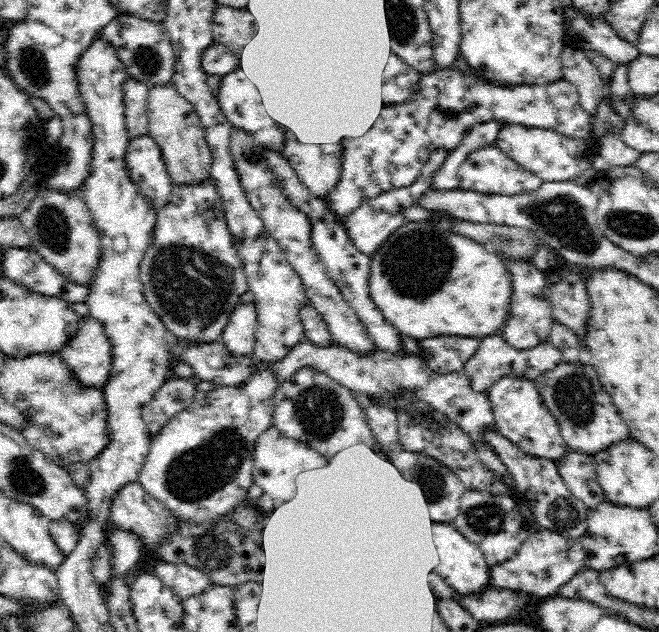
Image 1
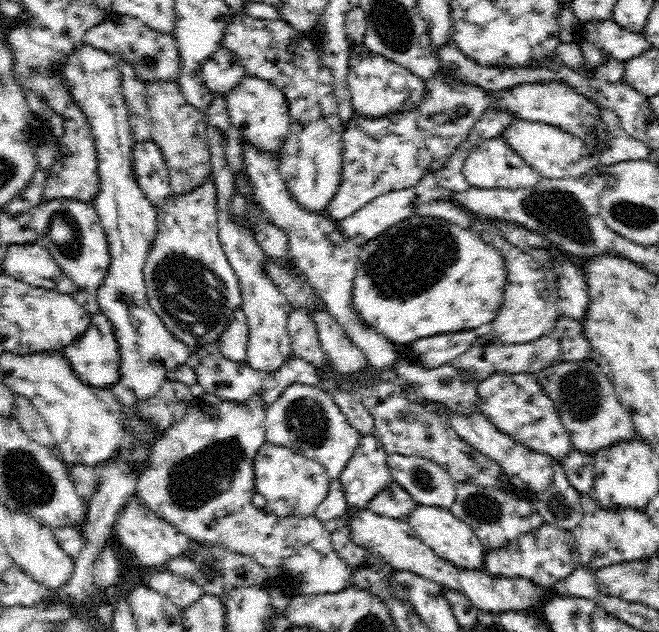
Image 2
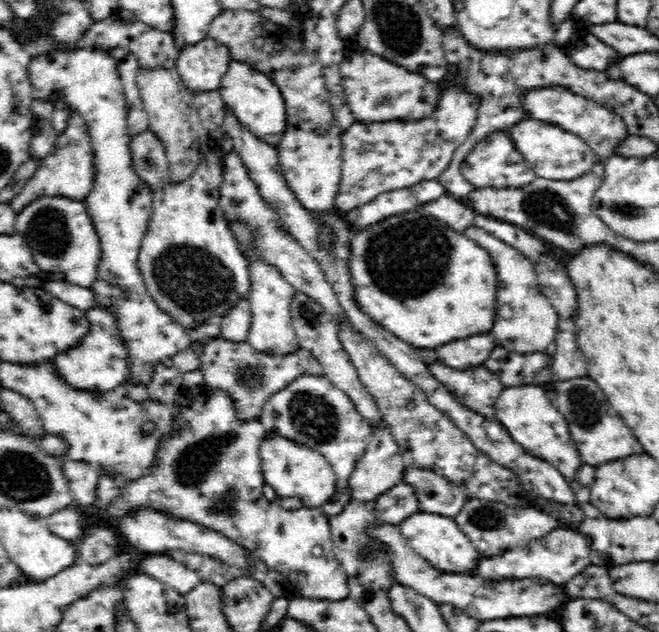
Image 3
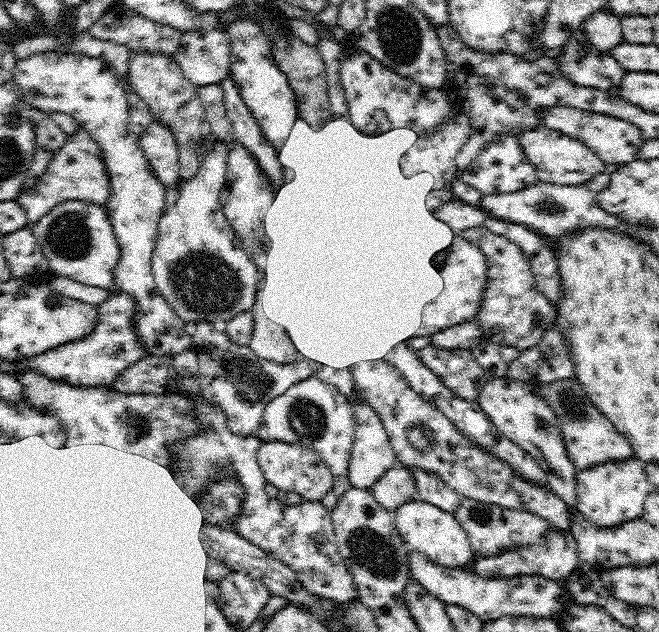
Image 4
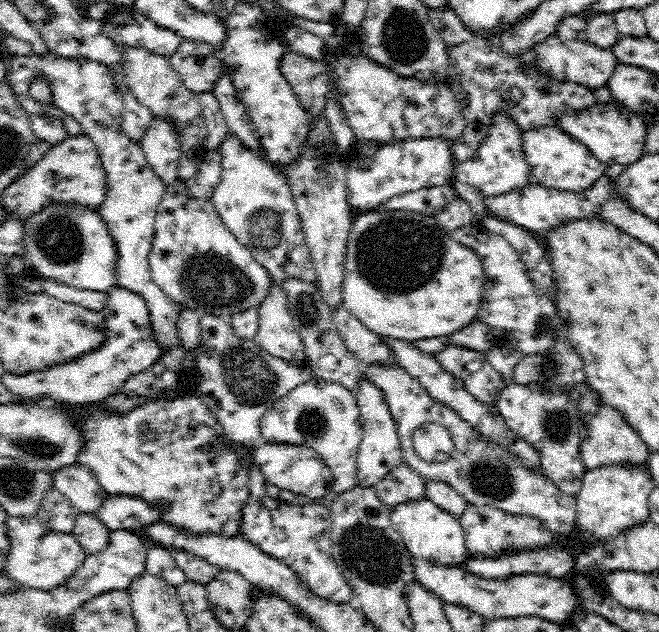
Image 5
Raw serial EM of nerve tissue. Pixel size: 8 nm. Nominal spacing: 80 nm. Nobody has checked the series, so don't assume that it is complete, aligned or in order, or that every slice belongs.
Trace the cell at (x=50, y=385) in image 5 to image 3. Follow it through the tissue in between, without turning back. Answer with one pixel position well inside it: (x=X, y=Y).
(x=100, y=363)

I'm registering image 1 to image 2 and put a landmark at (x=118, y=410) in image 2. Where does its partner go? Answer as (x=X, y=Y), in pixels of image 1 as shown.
(x=115, y=412)

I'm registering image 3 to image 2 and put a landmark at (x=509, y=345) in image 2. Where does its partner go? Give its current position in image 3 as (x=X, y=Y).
(x=516, y=356)

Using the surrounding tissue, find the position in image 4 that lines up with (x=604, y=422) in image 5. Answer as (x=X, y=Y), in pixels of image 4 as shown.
(x=593, y=425)

